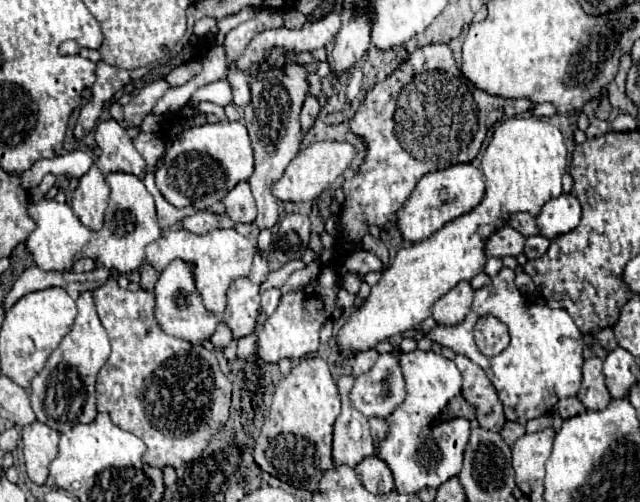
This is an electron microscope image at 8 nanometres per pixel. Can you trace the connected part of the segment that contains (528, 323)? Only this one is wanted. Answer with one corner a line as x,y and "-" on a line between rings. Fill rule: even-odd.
503,268
495,278
491,278
489,286
483,286
475,292
471,312
461,324
435,326
425,336
431,342
451,348
455,354
467,356
471,362
479,364
497,388
509,420
527,422
533,416
535,406
543,404
545,398
577,396
581,388
583,336
579,328
575,326
573,318
561,308
553,310
545,304
525,302
525,298
515,286
515,272
509,268
-
485,314
491,314
503,324
507,324
511,336
511,344
493,358
485,358
473,340
473,326

